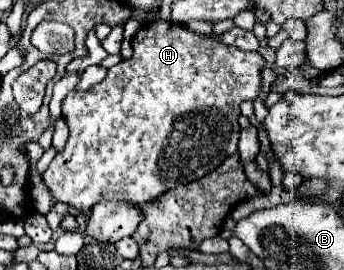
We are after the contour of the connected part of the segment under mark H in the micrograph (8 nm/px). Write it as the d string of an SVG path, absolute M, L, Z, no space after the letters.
M151 22L141 26L141 30L133 36L133 56L113 68L109 68L109 74L103 82L91 86L85 92L73 90L71 94L65 96L63 100L63 118L67 120L69 126L69 140L67 146L55 156L55 160L49 164L49 168L43 174L45 184L49 186L53 198L57 202L67 202L69 206L83 210L83 208L93 208L101 200L127 200L127 202L151 202L159 194L169 192L171 188L187 182L195 182L209 172L213 172L225 158L237 152L237 142L239 142L239 132L241 126L237 118L241 116L239 104L245 100L255 100L261 90L261 72L265 68L265 58L259 52L245 52L235 46L227 46L219 40L219 36L203 36L199 32L193 32L181 24L171 24L171 22Z

